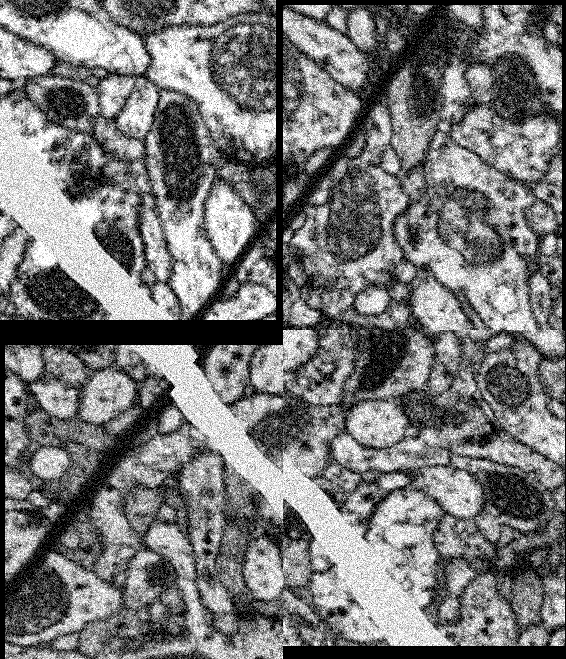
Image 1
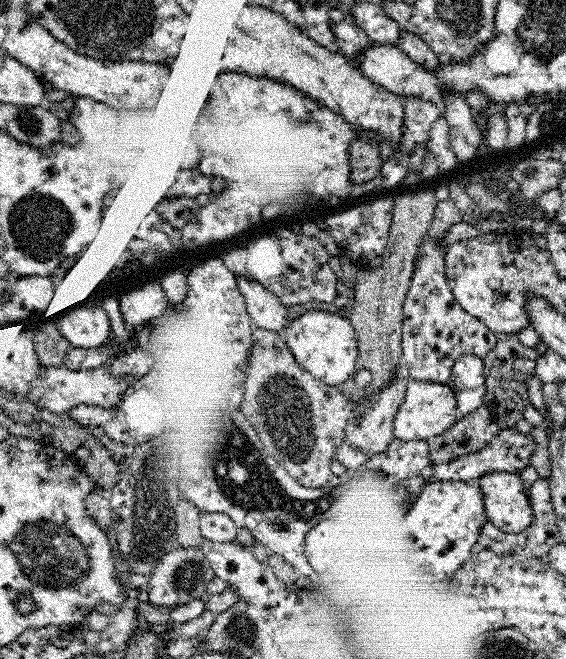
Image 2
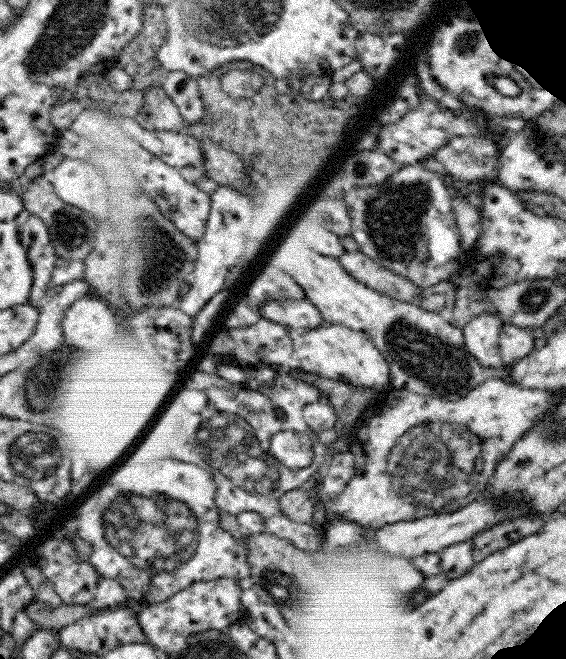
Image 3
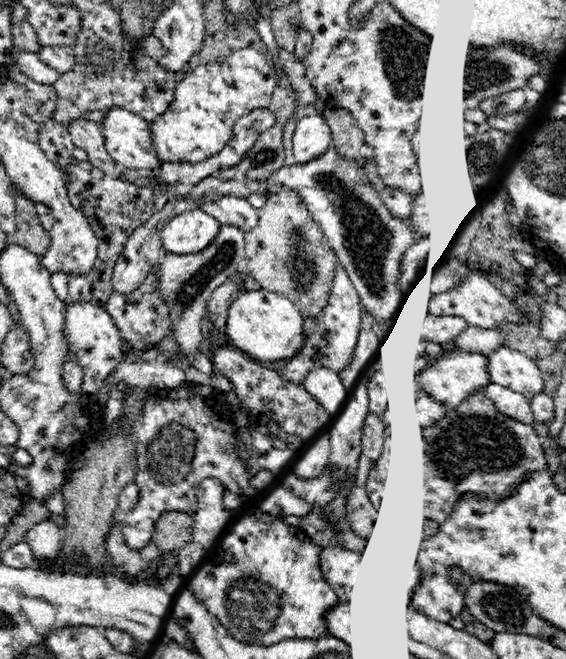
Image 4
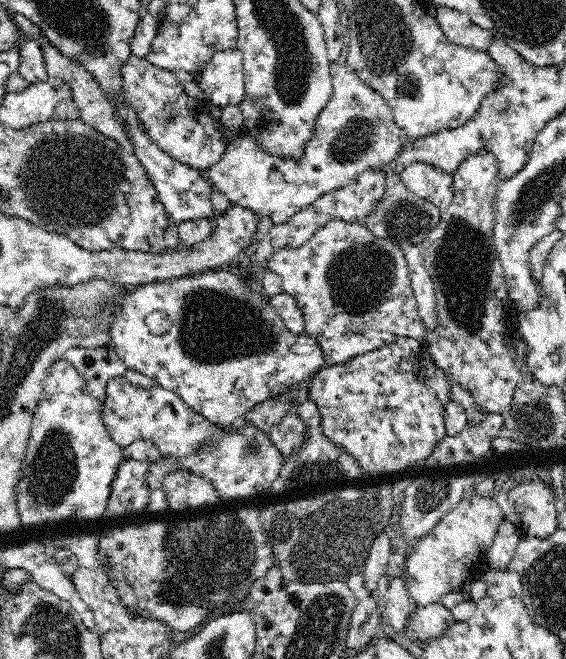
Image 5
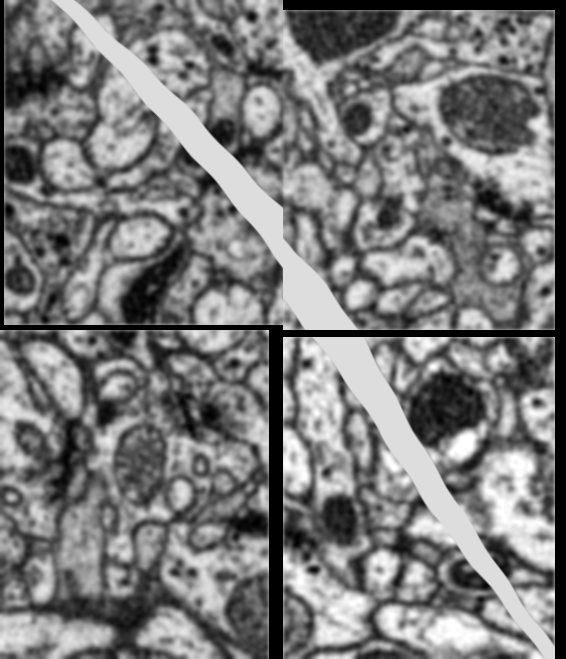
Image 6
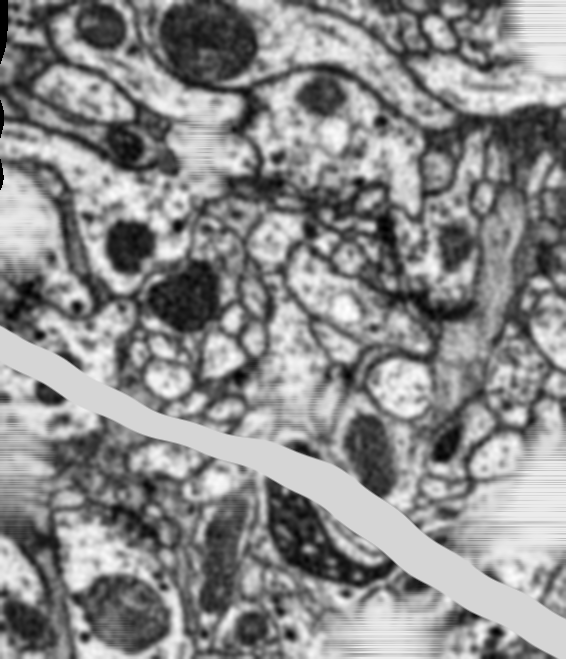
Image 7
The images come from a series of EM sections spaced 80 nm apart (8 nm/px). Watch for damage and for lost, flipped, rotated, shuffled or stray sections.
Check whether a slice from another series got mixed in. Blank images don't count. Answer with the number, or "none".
5

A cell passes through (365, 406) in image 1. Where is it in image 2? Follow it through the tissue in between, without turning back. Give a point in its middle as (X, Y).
(427, 410)

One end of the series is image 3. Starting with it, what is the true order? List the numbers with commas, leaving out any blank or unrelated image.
3, 1, 6, 4, 7, 2

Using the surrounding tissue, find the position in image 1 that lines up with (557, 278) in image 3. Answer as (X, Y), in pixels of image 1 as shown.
(38, 101)

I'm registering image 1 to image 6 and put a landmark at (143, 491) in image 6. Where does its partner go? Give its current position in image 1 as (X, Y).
(352, 188)

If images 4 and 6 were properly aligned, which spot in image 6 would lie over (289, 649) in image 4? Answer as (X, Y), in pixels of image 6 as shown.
(319, 657)

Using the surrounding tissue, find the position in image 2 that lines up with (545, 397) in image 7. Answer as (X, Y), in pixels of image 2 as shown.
(459, 348)

